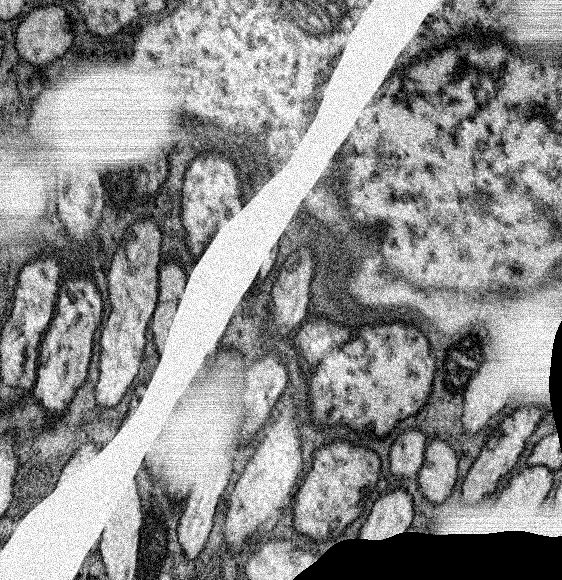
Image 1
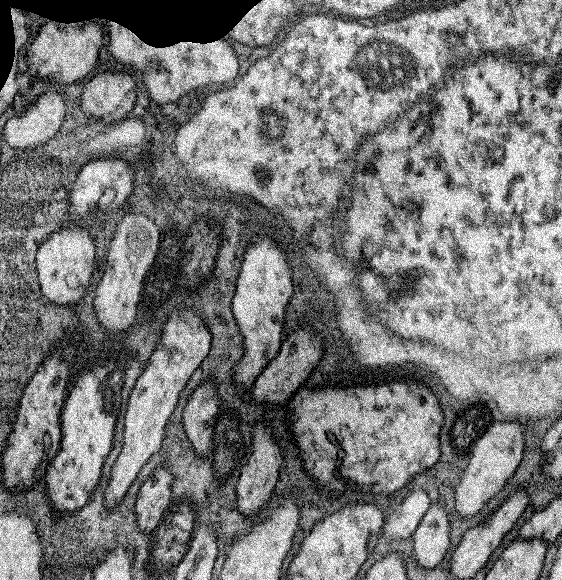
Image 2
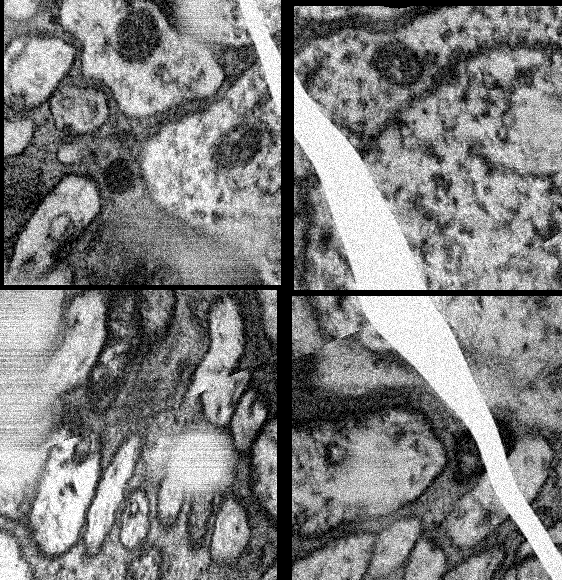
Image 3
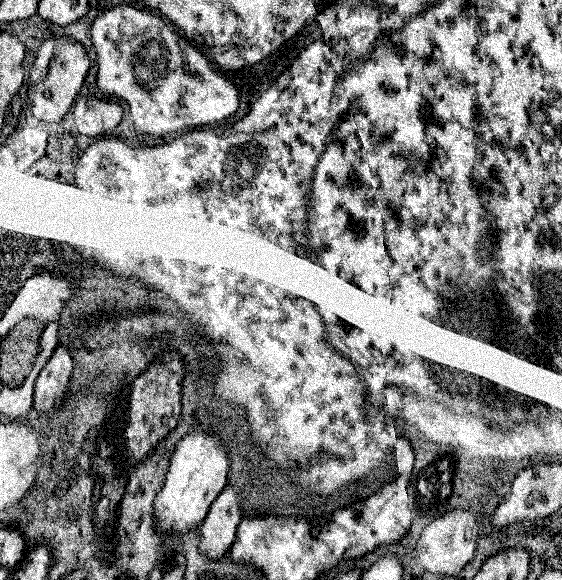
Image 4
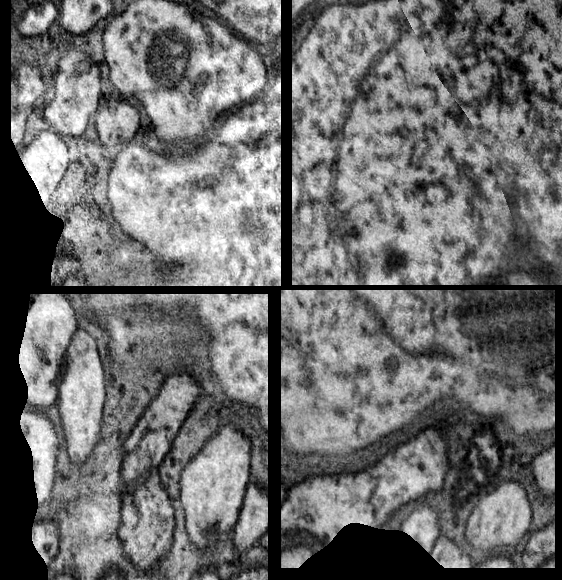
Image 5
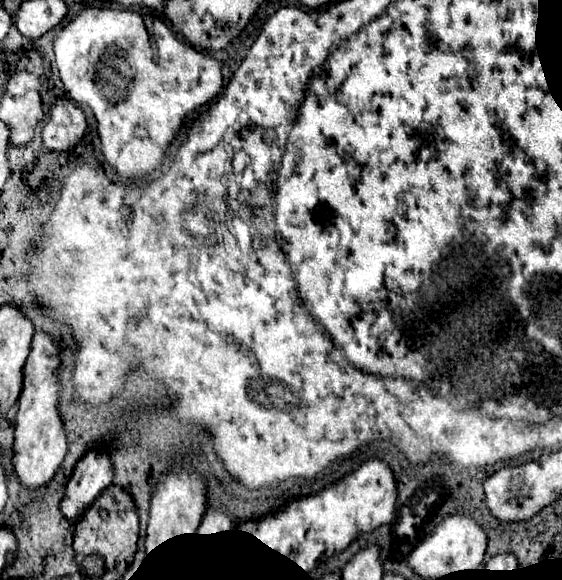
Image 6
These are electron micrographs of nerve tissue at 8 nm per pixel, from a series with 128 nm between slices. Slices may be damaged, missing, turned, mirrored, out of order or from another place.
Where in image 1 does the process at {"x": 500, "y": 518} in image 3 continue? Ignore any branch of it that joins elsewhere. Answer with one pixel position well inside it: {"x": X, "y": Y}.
{"x": 489, "y": 393}

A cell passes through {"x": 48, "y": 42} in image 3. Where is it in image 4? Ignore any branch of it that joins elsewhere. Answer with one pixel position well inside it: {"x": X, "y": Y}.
{"x": 60, "y": 65}

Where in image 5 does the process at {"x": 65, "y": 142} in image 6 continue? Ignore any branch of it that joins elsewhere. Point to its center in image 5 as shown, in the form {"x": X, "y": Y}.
{"x": 118, "y": 123}

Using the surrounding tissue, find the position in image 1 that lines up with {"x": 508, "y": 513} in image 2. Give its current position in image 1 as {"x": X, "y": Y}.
{"x": 503, "y": 460}

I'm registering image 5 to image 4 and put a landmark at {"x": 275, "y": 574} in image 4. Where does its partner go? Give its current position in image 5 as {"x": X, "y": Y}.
{"x": 326, "y": 515}

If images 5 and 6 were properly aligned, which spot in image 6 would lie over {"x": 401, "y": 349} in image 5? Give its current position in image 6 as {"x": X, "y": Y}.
{"x": 363, "y": 361}

